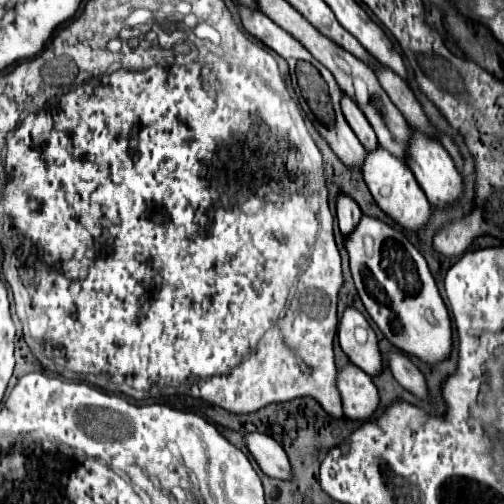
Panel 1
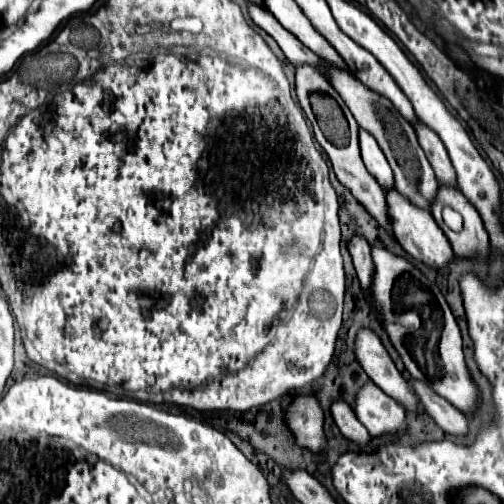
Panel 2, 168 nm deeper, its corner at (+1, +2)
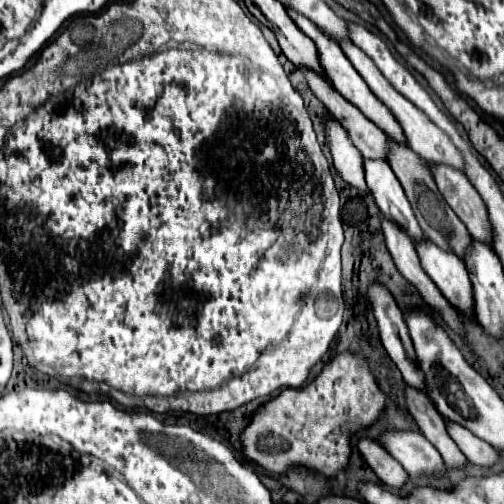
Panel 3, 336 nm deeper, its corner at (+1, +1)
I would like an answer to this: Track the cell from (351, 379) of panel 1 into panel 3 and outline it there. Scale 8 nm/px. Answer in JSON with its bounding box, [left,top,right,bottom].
[379,430,443,476]

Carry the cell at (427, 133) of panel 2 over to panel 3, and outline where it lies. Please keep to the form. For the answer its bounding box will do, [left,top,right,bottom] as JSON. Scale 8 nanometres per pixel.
[431,162,489,242]

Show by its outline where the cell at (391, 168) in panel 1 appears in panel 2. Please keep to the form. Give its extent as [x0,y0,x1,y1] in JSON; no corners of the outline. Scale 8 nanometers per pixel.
[387,189,453,269]

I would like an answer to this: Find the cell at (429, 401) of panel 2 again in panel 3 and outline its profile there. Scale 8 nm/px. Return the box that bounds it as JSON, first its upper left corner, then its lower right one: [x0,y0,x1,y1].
[445,420,499,468]

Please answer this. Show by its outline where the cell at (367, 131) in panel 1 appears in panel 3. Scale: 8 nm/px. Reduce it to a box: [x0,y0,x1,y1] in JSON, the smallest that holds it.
[365,160,423,238]

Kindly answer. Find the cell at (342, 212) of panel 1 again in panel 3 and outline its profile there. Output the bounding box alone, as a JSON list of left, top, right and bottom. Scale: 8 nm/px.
[367,280,425,392]

